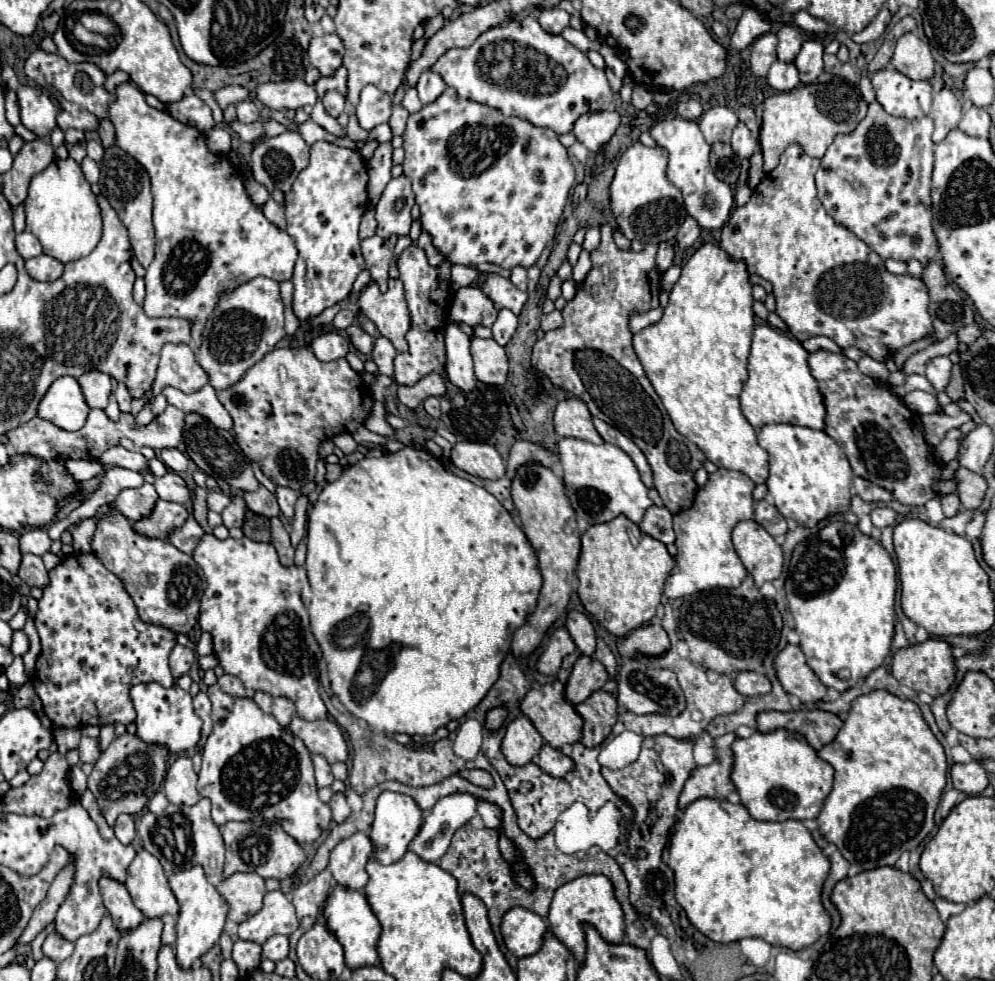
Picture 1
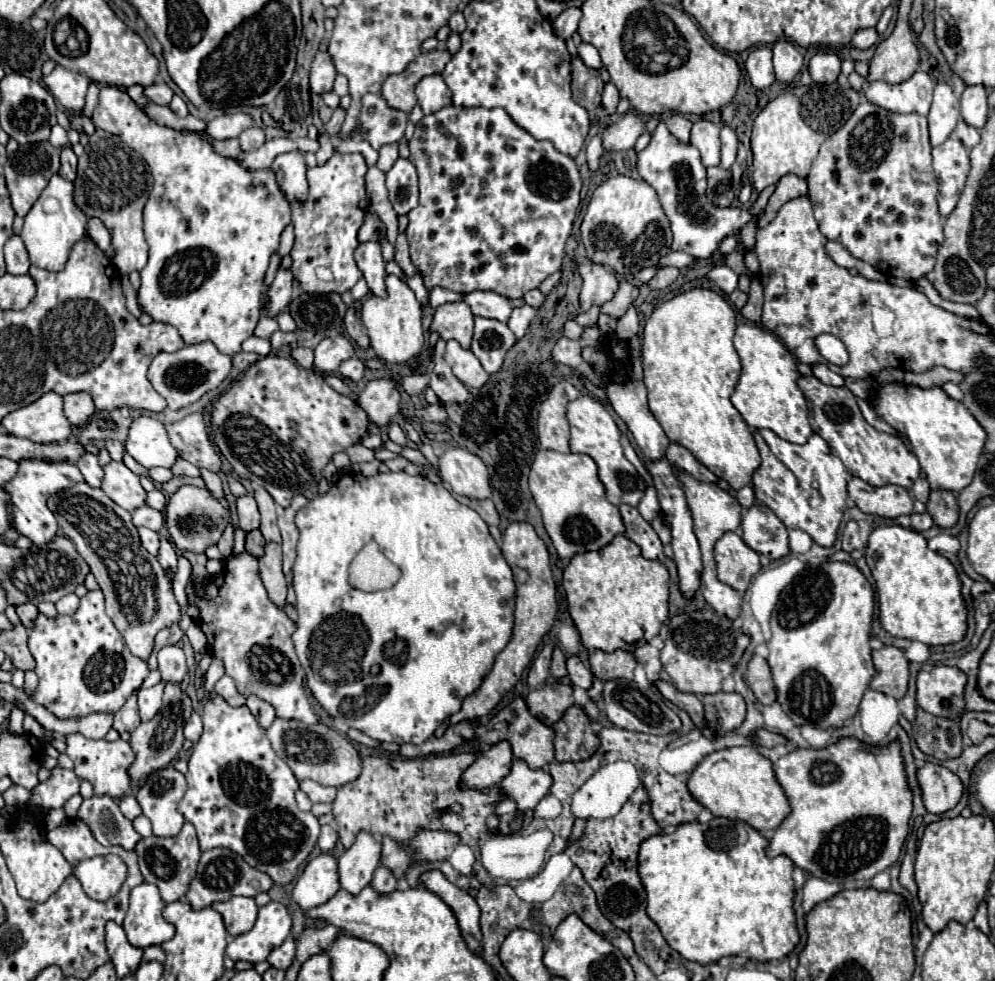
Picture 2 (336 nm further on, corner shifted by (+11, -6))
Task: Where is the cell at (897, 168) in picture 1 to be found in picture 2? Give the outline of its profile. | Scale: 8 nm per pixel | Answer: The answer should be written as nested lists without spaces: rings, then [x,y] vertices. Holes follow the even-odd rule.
[[[861,101],[849,121],[821,145],[807,183],[819,231],[849,249],[853,257],[867,261],[887,277],[907,281],[917,281],[935,267],[937,249],[945,239],[945,219],[937,209],[937,181],[931,167],[927,117],[917,113],[899,115]]]

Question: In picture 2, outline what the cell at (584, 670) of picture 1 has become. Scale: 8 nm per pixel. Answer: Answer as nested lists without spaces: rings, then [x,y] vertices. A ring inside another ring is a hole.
[[[563,683],[543,685],[539,689],[533,689],[527,695],[525,703],[533,717],[537,717],[547,727],[553,727],[573,705],[573,687]]]

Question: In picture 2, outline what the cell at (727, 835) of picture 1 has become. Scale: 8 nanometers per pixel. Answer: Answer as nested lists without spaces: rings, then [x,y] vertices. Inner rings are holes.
[[[713,817],[701,825],[697,821],[679,825],[669,835],[653,835],[641,843],[639,877],[647,893],[647,915],[661,929],[661,935],[671,949],[689,961],[701,965],[715,963],[721,957],[747,957],[753,961],[773,961],[789,955],[799,943],[793,913],[793,863],[779,857],[765,855],[767,839],[743,821]]]

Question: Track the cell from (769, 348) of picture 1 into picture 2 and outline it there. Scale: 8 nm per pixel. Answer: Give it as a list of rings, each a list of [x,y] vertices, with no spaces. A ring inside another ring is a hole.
[[[743,323],[737,327],[735,349],[741,357],[743,373],[731,401],[743,415],[747,425],[753,429],[771,429],[781,439],[791,443],[807,443],[807,439],[813,435],[813,429],[809,423],[807,401],[797,387],[797,363],[789,349],[771,331],[751,323]]]

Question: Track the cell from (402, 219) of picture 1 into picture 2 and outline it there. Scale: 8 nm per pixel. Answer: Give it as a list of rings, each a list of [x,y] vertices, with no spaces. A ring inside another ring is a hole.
[[[397,159],[391,171],[387,171],[389,201],[397,215],[407,215],[417,207],[417,171],[409,159]]]

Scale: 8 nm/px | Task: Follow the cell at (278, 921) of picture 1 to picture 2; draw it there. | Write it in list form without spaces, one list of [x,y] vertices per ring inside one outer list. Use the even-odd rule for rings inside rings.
[[[271,901],[259,909],[257,923],[251,931],[235,937],[227,945],[227,955],[233,961],[259,963],[291,935],[291,917],[285,905]]]

